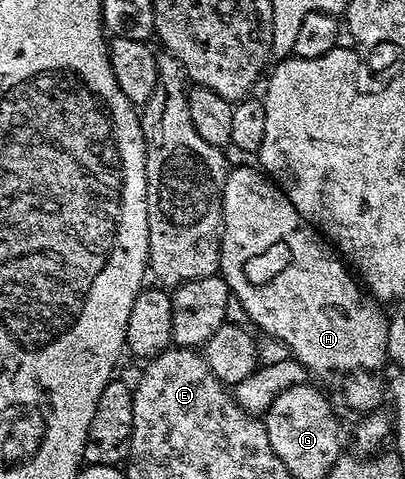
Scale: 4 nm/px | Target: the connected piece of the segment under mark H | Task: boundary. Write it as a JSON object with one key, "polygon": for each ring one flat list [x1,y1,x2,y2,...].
{"polygon":[[237,167,234,171,232,168,226,174,219,232,219,271,231,295,242,303,248,322,266,331,270,340,285,344,288,354,301,362,313,377,328,371,376,372,377,367,386,366,389,320,386,312,381,312,382,304,363,294,362,284,325,236,305,220,264,171,253,167]]}

